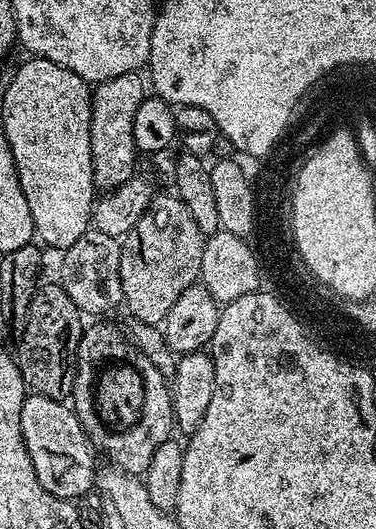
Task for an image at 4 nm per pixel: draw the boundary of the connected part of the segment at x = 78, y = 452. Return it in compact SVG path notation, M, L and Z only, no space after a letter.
M29 393L23 402L21 427L30 460L37 473L38 482L46 492L74 502L77 498L93 491L97 465L94 464L94 450L81 426L79 413L66 406L61 399Z

